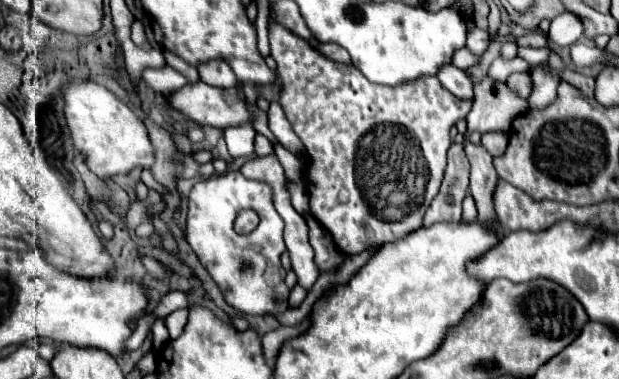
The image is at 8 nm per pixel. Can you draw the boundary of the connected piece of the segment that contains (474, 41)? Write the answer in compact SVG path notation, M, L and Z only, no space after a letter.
M474 28L468 32L468 40L466 40L466 48L478 56L482 56L490 46L490 34L486 30Z

